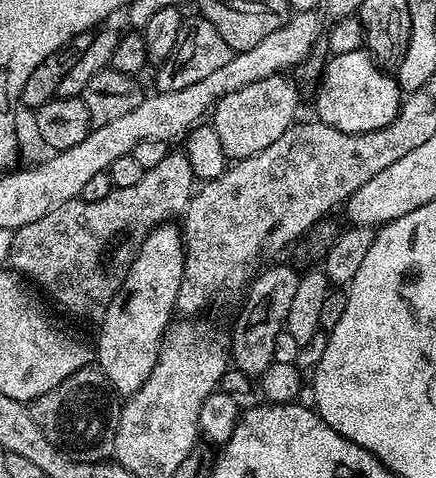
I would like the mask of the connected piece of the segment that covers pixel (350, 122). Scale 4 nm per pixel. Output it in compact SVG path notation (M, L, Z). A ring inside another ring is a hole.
M361 50L350 54L332 56L325 63L319 77L320 89L316 92L315 119L326 126L334 126L334 130L343 132L373 132L386 126L395 116L400 114L402 89L395 75L387 76L385 69L372 59L367 51Z

